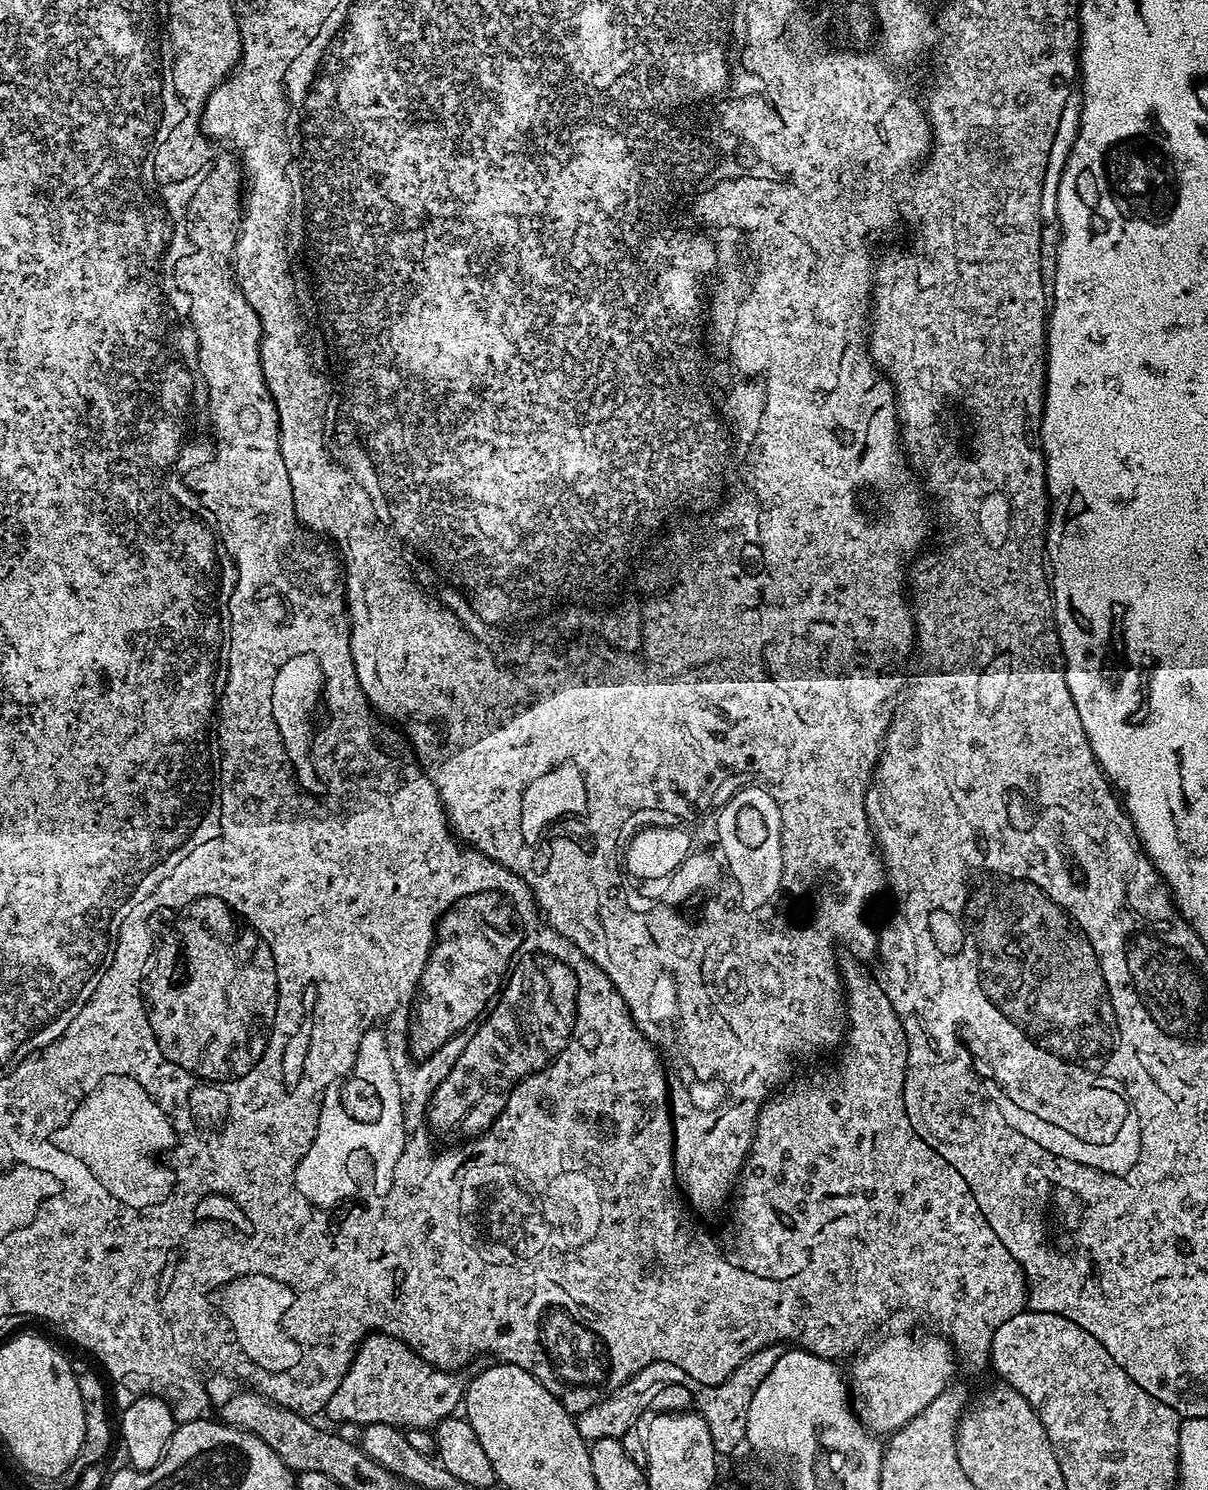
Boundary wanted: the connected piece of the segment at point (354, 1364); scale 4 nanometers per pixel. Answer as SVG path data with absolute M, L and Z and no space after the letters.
M367 1336L356 1349L346 1378L342 1378L338 1390L334 1390L326 1416L339 1423L388 1423L401 1430L435 1429L461 1407L466 1387L463 1379L460 1381L454 1373L436 1367L440 1366L434 1366L433 1361L396 1336Z

